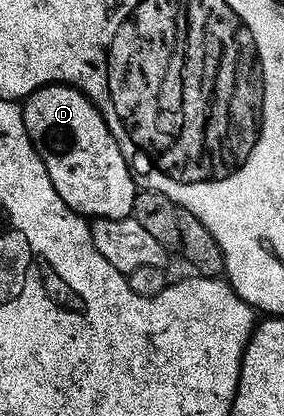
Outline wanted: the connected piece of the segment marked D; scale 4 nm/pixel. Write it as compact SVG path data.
M46 85L23 105L27 135L59 191L59 199L86 219L132 217L139 186L103 115L72 85Z

